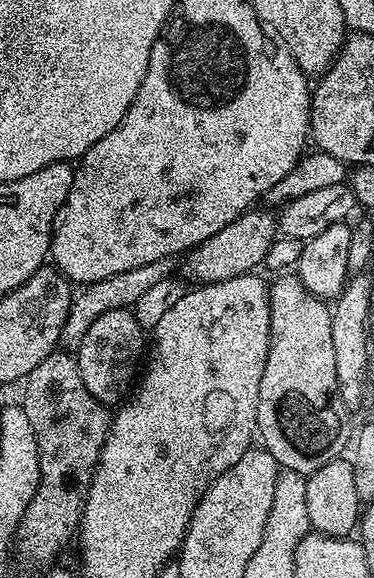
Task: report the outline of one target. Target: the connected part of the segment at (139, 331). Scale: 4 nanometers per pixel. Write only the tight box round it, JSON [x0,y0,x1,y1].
[75,307,145,405]

